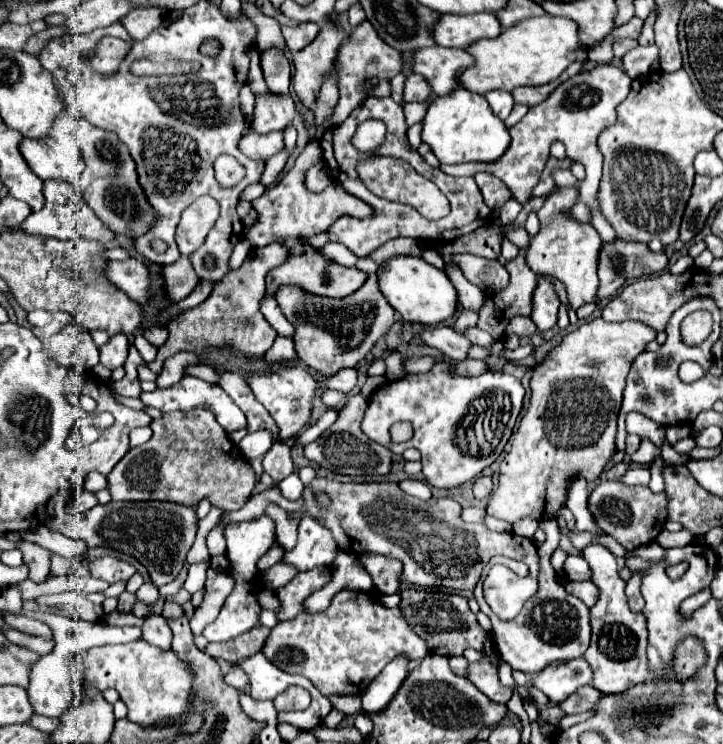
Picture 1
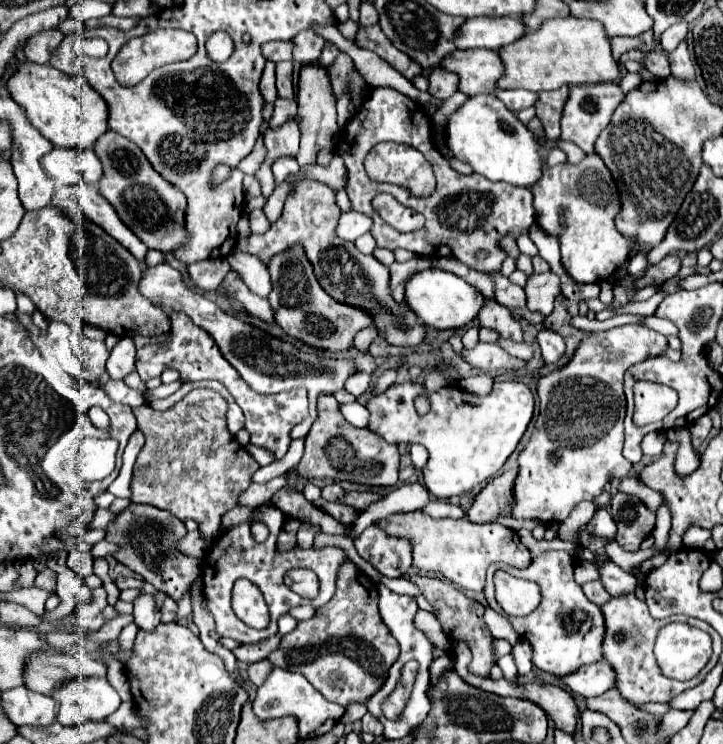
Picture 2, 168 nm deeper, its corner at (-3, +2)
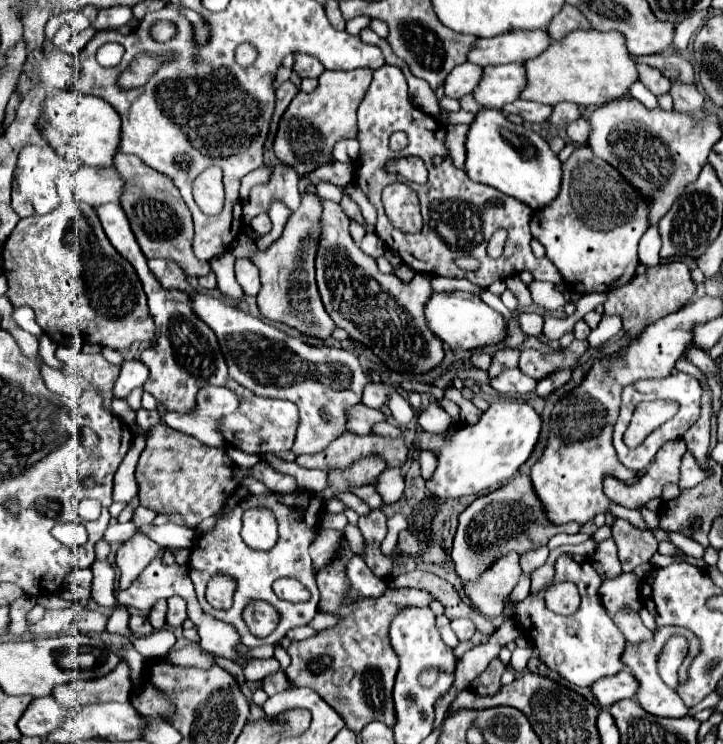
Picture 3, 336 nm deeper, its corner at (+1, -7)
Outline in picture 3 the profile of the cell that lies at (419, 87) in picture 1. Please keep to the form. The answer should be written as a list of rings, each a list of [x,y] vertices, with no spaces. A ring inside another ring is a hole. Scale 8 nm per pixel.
[[[463,63],[455,67],[445,79],[445,95],[453,99],[461,99],[463,95],[475,89],[475,83],[479,83],[479,75],[481,75],[481,67],[475,67],[473,63]]]

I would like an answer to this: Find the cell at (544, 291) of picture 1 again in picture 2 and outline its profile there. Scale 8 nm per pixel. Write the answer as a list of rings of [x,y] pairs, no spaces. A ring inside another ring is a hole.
[[[543,330],[539,334],[539,346],[541,346],[541,352],[543,352],[545,364],[553,364],[565,354],[563,338],[557,332],[551,332],[551,330]]]

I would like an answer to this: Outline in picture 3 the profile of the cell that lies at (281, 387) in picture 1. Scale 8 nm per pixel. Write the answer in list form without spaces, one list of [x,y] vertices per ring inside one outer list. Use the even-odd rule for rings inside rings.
[[[187,293],[187,297],[191,311],[217,335],[231,379],[259,397],[289,399],[299,407],[301,421],[291,449],[295,455],[319,453],[339,431],[347,431],[345,411],[361,401],[363,387],[367,385],[367,375],[353,353],[325,345],[313,347],[301,337],[287,337],[269,323],[205,293]],[[321,409],[329,413],[329,421],[321,419]]]

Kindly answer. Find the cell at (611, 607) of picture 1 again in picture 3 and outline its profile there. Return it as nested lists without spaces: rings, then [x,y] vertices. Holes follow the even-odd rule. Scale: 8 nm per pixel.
[[[657,627],[657,629],[653,631],[651,641],[647,641],[647,643],[645,643],[645,641],[643,641],[643,643],[627,643],[627,645],[625,645],[625,651],[623,651],[623,657],[621,657],[621,659],[623,659],[623,665],[629,667],[631,673],[635,675],[635,679],[639,681],[639,689],[637,689],[637,693],[635,693],[635,701],[637,701],[647,713],[657,715],[657,717],[685,717],[687,711],[689,711],[689,709],[683,705],[683,701],[679,699],[677,691],[671,689],[671,687],[667,687],[667,685],[659,679],[659,673],[657,673],[657,663],[655,663],[655,659],[657,659],[657,655],[659,655],[659,647],[663,647],[663,643],[667,641],[667,635],[671,635],[671,633],[685,635],[687,641],[689,641],[687,657],[679,670],[680,682],[684,683],[687,681],[687,669],[691,663],[693,663],[693,659],[699,655],[699,651],[701,651],[701,641],[699,641],[699,637],[693,639],[693,635],[691,635],[689,629],[683,629],[683,627]]]

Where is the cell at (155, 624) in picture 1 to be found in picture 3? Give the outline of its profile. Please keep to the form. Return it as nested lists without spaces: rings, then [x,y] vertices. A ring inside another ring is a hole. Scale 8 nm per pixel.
[[[131,615],[131,619],[129,619],[129,629],[131,629],[131,633],[137,635],[137,637],[145,637],[145,635],[151,635],[151,633],[155,631],[145,615]]]

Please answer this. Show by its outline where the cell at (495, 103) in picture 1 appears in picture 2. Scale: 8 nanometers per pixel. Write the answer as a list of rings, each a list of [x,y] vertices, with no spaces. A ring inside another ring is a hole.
[[[497,90],[495,96],[511,110],[511,112],[519,112],[523,108],[529,108],[537,102],[537,94],[529,92],[529,90]]]

